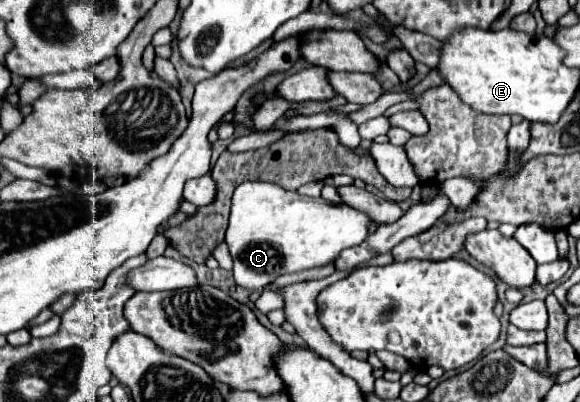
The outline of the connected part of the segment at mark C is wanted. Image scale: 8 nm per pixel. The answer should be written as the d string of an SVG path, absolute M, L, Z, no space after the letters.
M245 181L235 189L231 219L225 235L225 243L229 245L229 253L233 259L235 283L255 291L273 283L279 275L327 265L335 261L343 249L361 245L367 239L369 223L373 221L365 213L359 213L349 205L333 205L327 203L323 197L303 197L297 191L287 191L267 181Z

